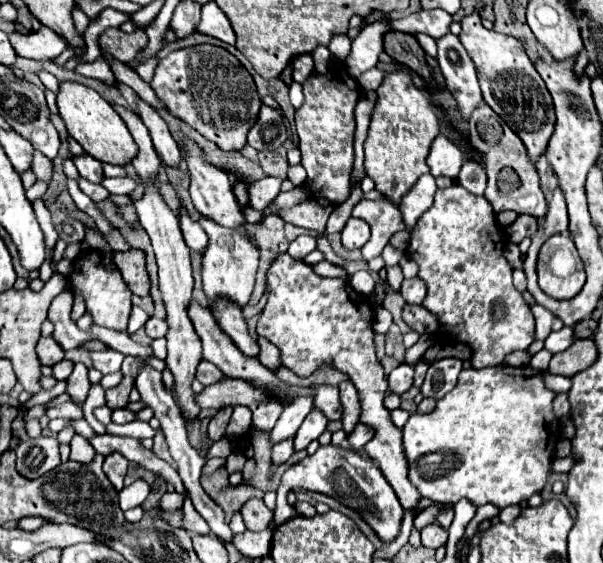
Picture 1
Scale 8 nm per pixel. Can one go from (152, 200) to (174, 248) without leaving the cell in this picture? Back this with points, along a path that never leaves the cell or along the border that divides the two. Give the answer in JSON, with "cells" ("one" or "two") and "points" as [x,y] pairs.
{"cells":"one","points":[[167,223]]}

